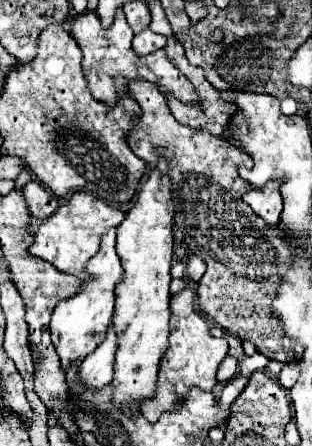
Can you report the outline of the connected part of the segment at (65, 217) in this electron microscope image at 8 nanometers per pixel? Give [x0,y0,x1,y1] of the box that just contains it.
[28,192,124,278]

